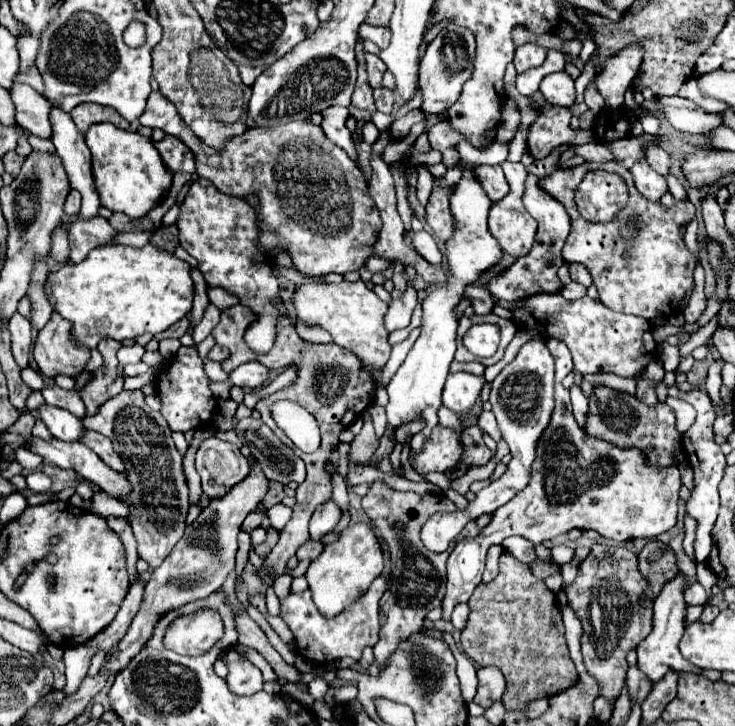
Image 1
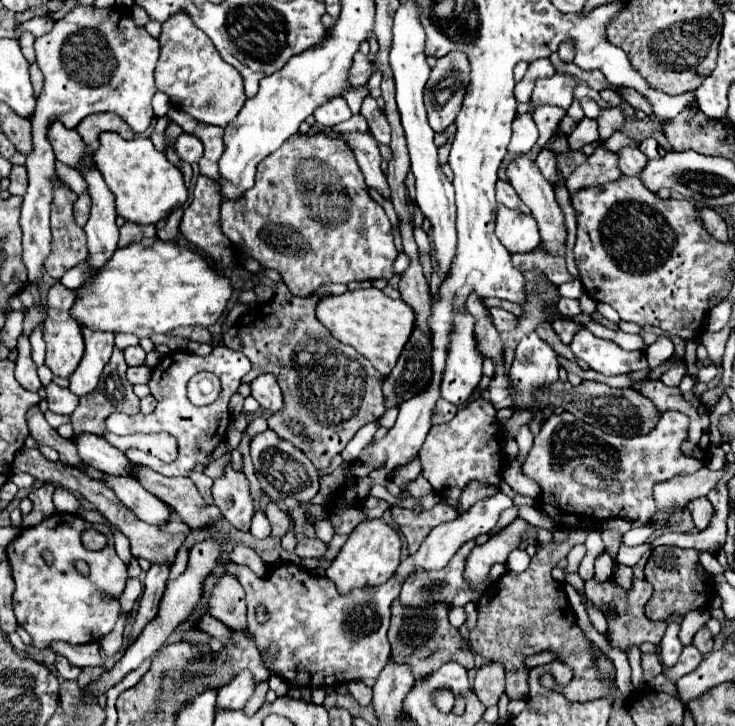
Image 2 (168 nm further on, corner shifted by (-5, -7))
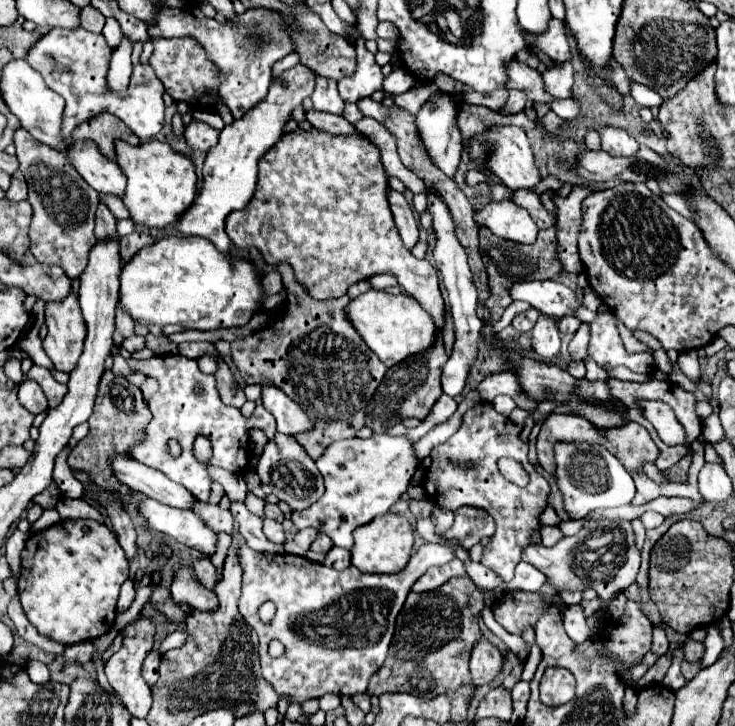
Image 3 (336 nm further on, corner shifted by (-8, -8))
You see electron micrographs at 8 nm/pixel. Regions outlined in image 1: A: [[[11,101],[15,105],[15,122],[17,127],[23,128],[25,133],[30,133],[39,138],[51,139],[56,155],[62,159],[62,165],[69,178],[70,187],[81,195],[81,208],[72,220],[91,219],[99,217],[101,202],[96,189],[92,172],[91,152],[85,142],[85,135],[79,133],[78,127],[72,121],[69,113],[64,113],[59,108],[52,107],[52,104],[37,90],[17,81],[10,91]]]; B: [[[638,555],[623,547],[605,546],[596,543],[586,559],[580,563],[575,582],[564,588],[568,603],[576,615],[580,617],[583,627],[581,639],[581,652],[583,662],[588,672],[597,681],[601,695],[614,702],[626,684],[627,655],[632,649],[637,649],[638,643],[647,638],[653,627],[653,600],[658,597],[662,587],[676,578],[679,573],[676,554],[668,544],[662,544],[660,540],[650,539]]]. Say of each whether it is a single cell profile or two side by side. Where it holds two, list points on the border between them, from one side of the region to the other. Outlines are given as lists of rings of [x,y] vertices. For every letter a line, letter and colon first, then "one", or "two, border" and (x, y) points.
A: two, border (53, 107), (49, 113), (52, 129), (51, 139)
B: two, border (637, 555), (639, 573), (647, 582), (644, 596), (652, 601)

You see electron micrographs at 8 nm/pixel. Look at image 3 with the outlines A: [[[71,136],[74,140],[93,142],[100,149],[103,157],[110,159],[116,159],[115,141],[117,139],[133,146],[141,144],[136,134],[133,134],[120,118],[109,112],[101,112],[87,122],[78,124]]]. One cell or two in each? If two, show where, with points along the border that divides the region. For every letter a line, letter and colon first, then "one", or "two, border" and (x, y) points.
A: one

